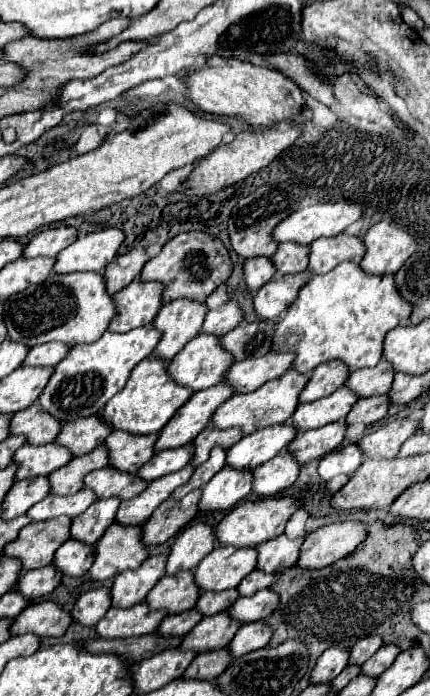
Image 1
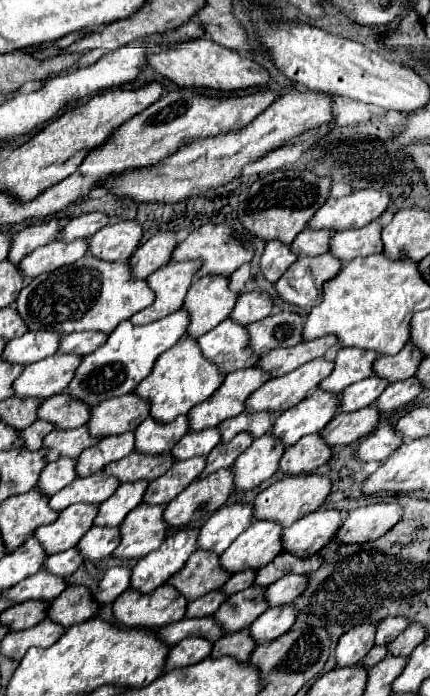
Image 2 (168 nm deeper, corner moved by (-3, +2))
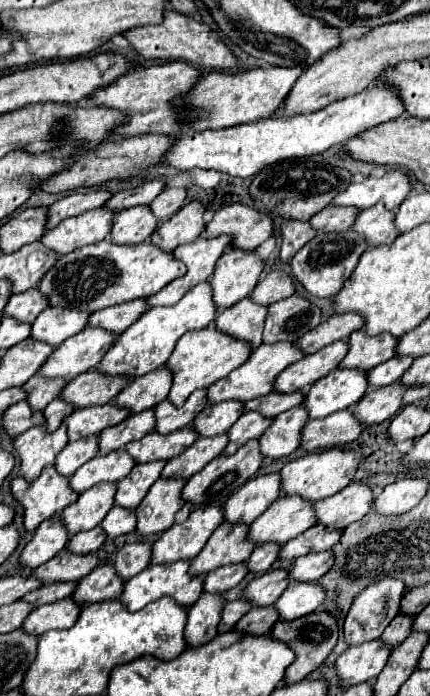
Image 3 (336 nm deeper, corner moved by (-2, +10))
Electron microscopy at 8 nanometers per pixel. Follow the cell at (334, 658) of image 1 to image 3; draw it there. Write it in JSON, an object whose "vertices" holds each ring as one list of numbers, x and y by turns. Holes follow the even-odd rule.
{"vertices":[[383,578,375,584,371,584,369,588,365,588,351,604,351,610,345,618,345,642,349,646,355,646,355,644,363,644,363,642,369,642,369,640,377,640,383,630,389,626,389,622,395,618,395,614,399,614,399,604,401,604,401,598,405,594,405,582,399,580,399,578]]}

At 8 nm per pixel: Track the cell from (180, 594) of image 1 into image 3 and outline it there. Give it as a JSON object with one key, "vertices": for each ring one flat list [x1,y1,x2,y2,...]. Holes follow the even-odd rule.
{"vertices":[[221,524,211,538,207,540,205,548,199,552,197,558,191,560,191,574,207,574,219,566,227,564,237,564,245,562,253,548,255,542,249,540,249,524]]}

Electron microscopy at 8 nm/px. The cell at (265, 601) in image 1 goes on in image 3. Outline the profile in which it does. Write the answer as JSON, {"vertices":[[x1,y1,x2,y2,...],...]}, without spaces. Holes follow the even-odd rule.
{"vertices":[[333,550,323,552,311,552,307,556,301,556,291,566,291,580,293,582,315,582,319,580,329,568,333,566]]}

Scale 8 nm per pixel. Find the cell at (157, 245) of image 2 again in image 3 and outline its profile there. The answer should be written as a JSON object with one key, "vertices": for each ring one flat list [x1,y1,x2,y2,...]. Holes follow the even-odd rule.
{"vertices":[[189,202,175,216,161,222,157,232,151,236,151,242,163,250,175,250,179,244,193,242,205,230,205,206,201,202]]}

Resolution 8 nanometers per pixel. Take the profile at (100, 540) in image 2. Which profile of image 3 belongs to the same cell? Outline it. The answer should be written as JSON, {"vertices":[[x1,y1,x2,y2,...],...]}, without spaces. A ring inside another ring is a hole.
{"vertices":[[115,506,115,508,111,508,111,512,107,514,107,518,101,522,101,526,103,526,103,530,107,532,109,538,117,538,117,536,129,534,129,532,133,532,135,526,137,526,135,510]]}

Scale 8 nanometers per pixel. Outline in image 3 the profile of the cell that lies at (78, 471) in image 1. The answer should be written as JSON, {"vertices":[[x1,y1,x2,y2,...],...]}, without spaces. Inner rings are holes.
{"vertices":[[149,408,135,416,129,416,121,424,105,428,99,438,99,454,109,454,123,448,133,440,141,440,145,434,155,430,155,410]]}

